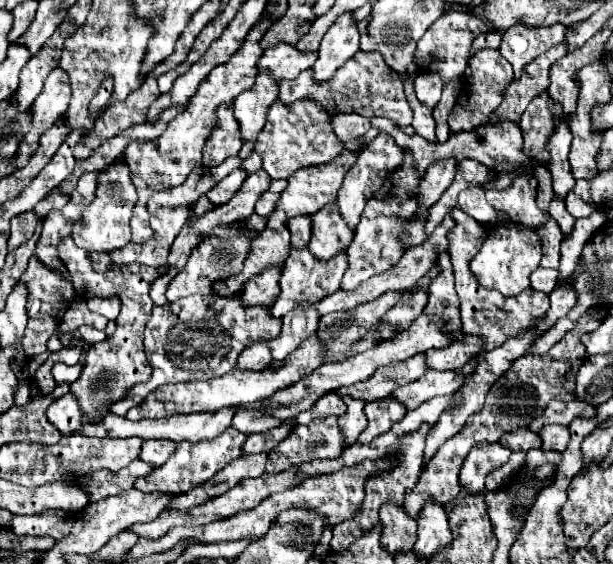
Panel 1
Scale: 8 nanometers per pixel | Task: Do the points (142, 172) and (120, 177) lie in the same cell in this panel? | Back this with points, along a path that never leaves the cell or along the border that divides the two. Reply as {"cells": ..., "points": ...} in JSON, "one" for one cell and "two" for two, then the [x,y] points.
{"cells":"two","points":[[123,159],[130,168],[133,184],[138,190],[138,202],[133,208],[130,221],[132,241]]}

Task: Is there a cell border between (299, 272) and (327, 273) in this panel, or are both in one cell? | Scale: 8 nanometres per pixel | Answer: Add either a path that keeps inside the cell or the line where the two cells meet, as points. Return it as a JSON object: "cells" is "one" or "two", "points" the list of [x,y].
{"cells":"one","points":[[313,278]]}

